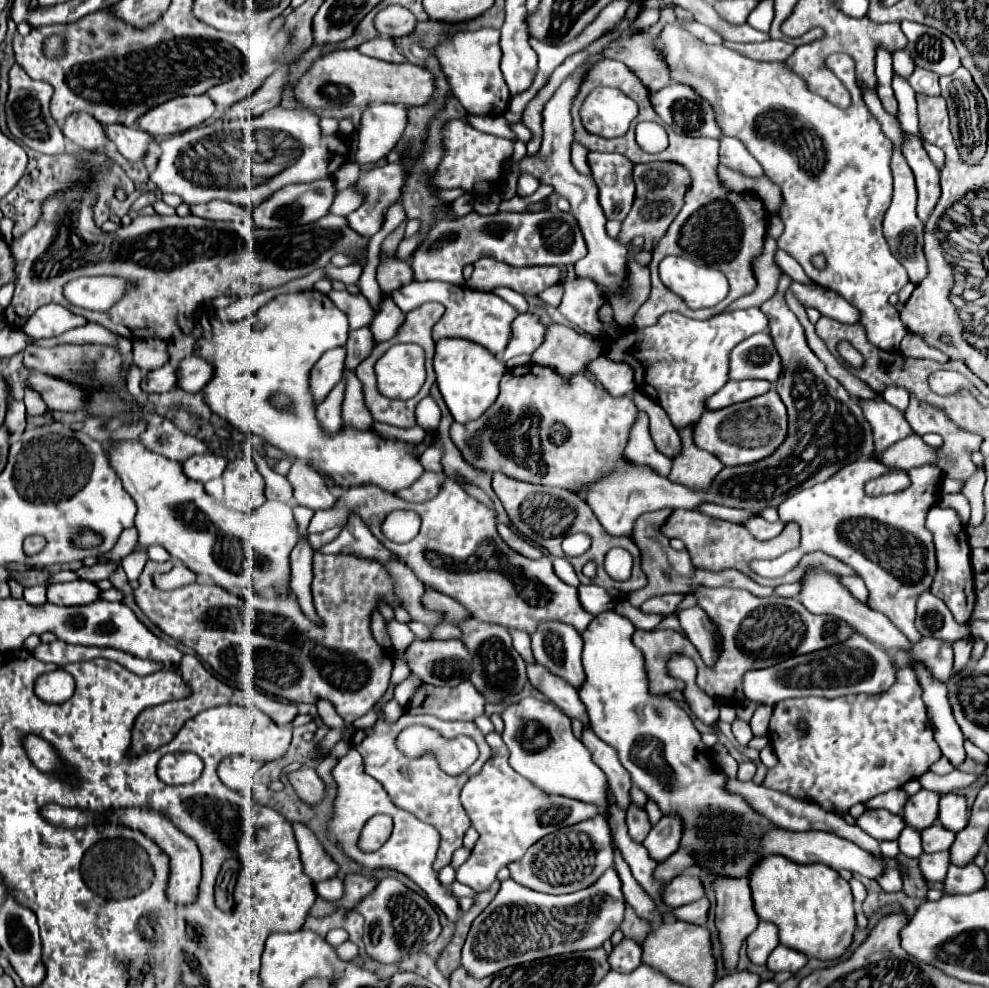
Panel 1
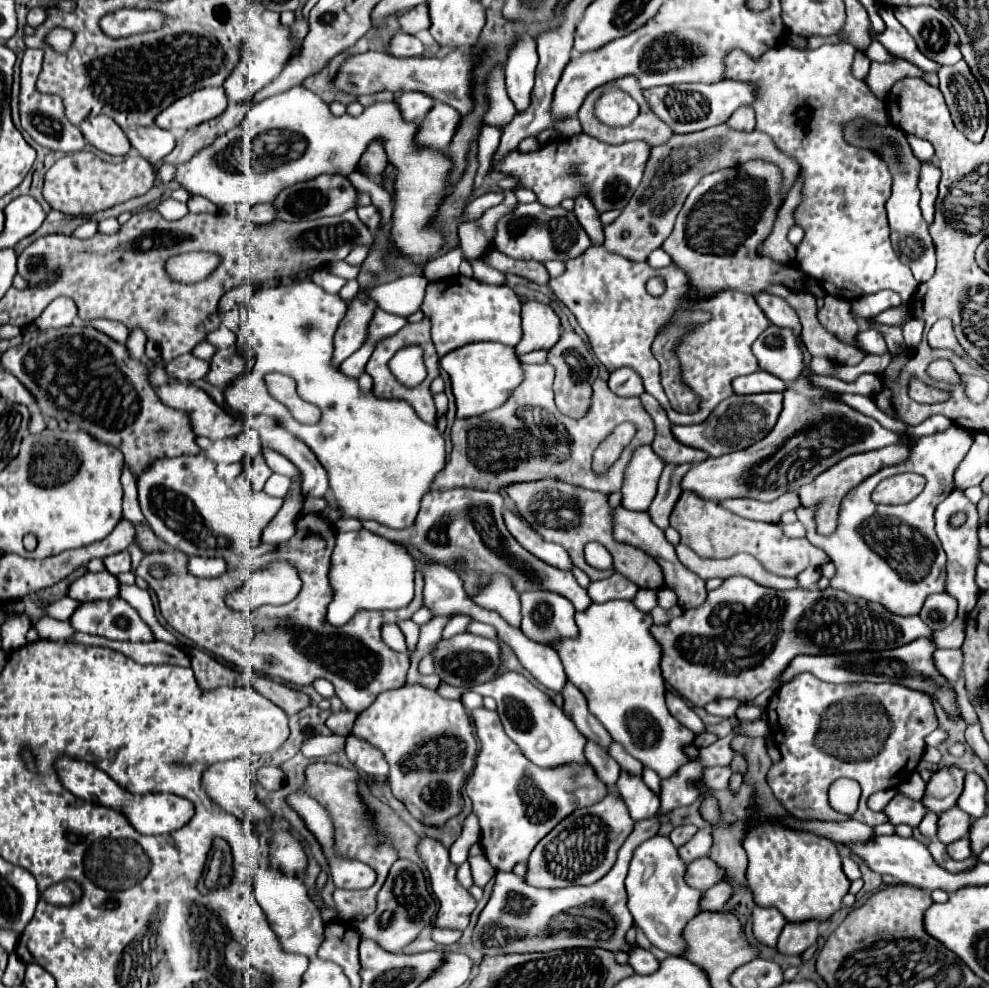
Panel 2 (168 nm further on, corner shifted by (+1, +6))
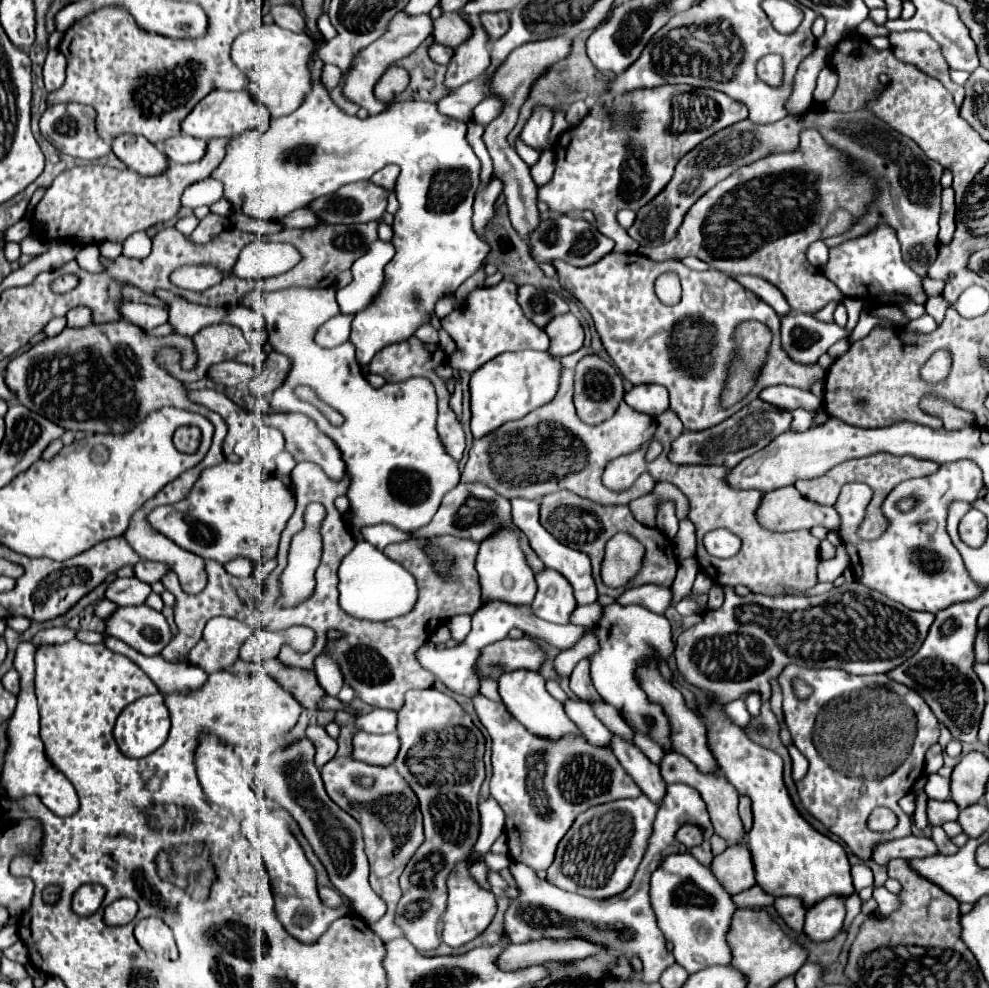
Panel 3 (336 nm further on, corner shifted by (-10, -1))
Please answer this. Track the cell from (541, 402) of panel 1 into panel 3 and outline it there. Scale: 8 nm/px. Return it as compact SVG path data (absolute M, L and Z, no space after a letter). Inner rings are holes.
M562 370L560 388L552 402L532 410L520 420L502 424L484 438L476 438L470 448L470 458L462 470L460 482L488 484L488 488L508 500L536 500L550 492L570 490L598 504L628 504L630 500L652 492L656 482L648 472L640 474L632 488L624 492L608 490L606 486L602 486L600 476L604 472L604 466L612 458L630 454L652 438L656 430L654 418L632 410L626 402L620 402L616 414L610 420L598 426L588 426L580 422L574 412L572 392L572 370ZM596 462L600 462L600 474L596 474Z

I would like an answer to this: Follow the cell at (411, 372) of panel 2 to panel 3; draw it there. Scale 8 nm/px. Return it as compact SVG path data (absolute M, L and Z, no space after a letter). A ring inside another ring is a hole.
M334 286L320 290L254 290L242 298L242 304L264 316L270 346L274 352L290 358L286 380L268 396L272 412L306 414L318 424L320 432L332 438L342 454L350 478L346 492L346 498L350 500L350 530L358 532L372 524L392 524L410 532L426 526L436 514L444 494L460 482L458 462L448 456L436 432L436 394L432 382L424 376L414 376L404 382L372 388L356 360L353 344L344 342L332 350L316 346L316 326L340 314ZM298 384L310 386L324 404L338 410L344 416L344 424L332 426L312 404L298 400L294 396Z

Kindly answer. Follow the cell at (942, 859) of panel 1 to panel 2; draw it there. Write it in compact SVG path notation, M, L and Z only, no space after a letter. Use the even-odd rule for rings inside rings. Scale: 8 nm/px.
M963 837L963 839L955 841L955 843L951 843L951 845L947 847L947 851L949 851L949 855L951 855L955 861L969 859L969 857L973 857L973 851L971 851L971 845L969 845L969 843L971 843L969 837Z

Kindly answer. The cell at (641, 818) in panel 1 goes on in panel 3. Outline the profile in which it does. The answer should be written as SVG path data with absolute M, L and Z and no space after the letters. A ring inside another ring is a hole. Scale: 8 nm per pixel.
M616 736L612 738L612 752L622 764L622 768L642 788L642 794L648 796L648 800L652 800L654 804L660 804L666 792L666 784L664 778L660 778L660 770L636 746L630 746Z

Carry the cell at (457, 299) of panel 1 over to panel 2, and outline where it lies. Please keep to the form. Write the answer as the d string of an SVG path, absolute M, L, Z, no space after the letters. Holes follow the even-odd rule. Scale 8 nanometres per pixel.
M453 277L427 287L421 311L431 321L431 337L439 357L477 341L517 345L521 341L521 303L507 285L487 285L469 277Z

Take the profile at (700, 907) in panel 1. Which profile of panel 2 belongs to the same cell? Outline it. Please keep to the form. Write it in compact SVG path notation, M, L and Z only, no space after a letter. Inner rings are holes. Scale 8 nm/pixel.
M721 881L721 883L713 885L711 889L705 891L705 901L701 901L703 909L707 909L707 911L721 911L727 905L727 901L731 899L733 891L735 889L733 889L733 885L729 881Z

